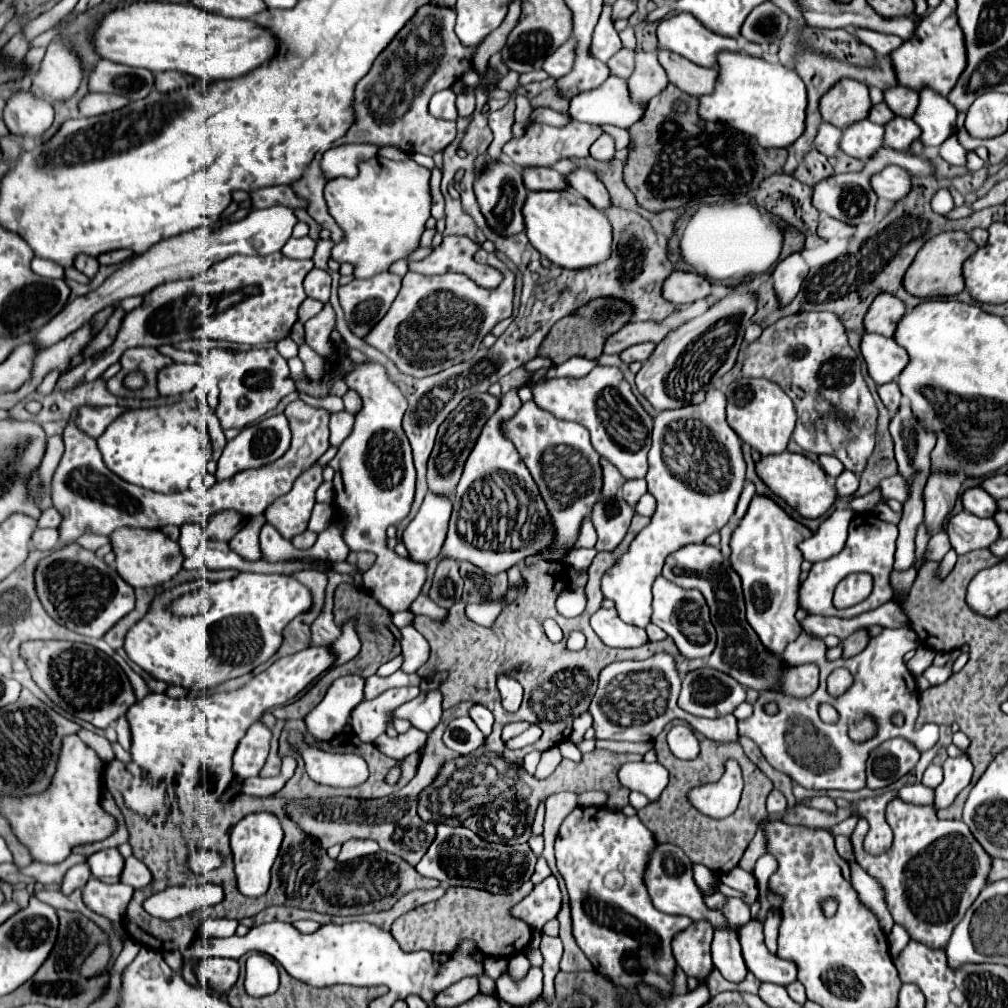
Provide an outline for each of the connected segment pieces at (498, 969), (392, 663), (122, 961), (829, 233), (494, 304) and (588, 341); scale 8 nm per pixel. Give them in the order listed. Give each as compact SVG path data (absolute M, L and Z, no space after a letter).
M487 957L485 963L483 963L483 969L485 969L487 977L493 977L493 981L497 981L505 973L507 961L501 959L501 957Z
M399 655L394 659L388 661L387 663L385 663L384 665L382 665L378 669L376 674L380 677L390 676L391 674L400 669L402 663L403 663L403 657L402 655Z
M131 938L126 939L121 952L114 962L113 971L108 972L109 975L115 972L122 972L137 956L140 949L141 945L139 943L134 942Z
M823 215L821 221L819 221L817 233L819 233L819 237L823 237L823 239L831 239L831 237L841 237L841 239L845 239L845 237L851 237L851 235L855 233L855 227L853 227L853 225L845 225L843 221L837 221L837 219L833 219L833 217Z
M479 249L475 261L497 267L505 277L503 283L497 289L481 289L463 273L425 277L409 271L391 309L363 341L385 353L401 373L411 377L435 375L449 365L471 359L481 347L483 337L499 321L511 317L515 295L515 273L495 253Z
M615 297L593 299L593 301L585 303L583 307L579 307L575 313L571 313L569 317L563 317L561 321L555 323L553 329L543 339L541 349L539 349L537 355L539 357L549 357L557 365L567 361L573 355L595 357L597 359L603 353L603 345L605 345L607 337L611 337L621 327L631 323L631 317L633 317L633 307L627 301L617 301Z

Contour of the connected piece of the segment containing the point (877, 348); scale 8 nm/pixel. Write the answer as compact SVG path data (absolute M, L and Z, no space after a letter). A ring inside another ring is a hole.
M865 333L861 341L861 353L867 361L869 375L877 385L897 381L901 369L909 365L909 355L905 353L905 349L883 335Z

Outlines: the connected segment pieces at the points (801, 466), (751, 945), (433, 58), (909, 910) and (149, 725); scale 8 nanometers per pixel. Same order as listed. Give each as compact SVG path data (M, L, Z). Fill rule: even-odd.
M783 451L779 455L767 455L757 463L757 473L773 493L785 499L807 519L817 519L825 515L837 501L837 491L833 485L827 483L827 473L819 467L819 463L807 459L805 455L789 451Z
M751 919L749 925L741 925L741 929L737 929L737 935L743 947L743 959L747 963L747 969L759 981L775 983L781 987L787 987L797 981L797 965L793 961L779 959L765 947L761 921Z
M429 1L427 5L421 5L417 13L405 23L405 27L399 31L399 35L381 51L381 55L375 59L369 73L357 83L355 87L355 99L353 99L353 113L355 121L341 137L339 141L331 144L331 147L343 145L343 143L371 143L371 145L397 145L405 153L423 153L433 155L441 149L445 149L457 136L456 121L435 119L427 105L433 93L451 89L453 83L457 83L467 71L473 67L473 57L477 53L477 45L473 49L461 45L461 41L455 37L455 9Z
M893 799L887 805L887 823L895 835L893 845L887 853L873 857L863 849L869 823L859 819L851 835L855 859L881 883L885 903L895 923L903 925L911 939L917 939L933 949L945 947L965 911L987 885L985 877L989 877L989 865L993 859L985 855L985 849L981 849L977 839L973 839L963 821L943 821L935 815L933 807Z
M307 647L299 653L277 659L267 671L255 675L245 687L233 691L201 695L195 699L173 699L165 693L149 693L149 697L137 701L133 709L127 711L131 729L129 753L133 763L145 773L137 775L131 787L125 789L125 805L145 817L151 825L163 825L171 813L171 807L175 805L171 781L181 781L183 771L189 765L205 767L221 781L223 789L229 789L235 781L235 773L231 771L233 755L247 729L259 719L259 715L263 715L263 711L293 701L331 663L333 655L329 653L329 647Z

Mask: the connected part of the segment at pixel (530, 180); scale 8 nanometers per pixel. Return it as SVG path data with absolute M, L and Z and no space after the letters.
M525 169L523 171L525 187L529 191L565 191L569 183L555 169Z

